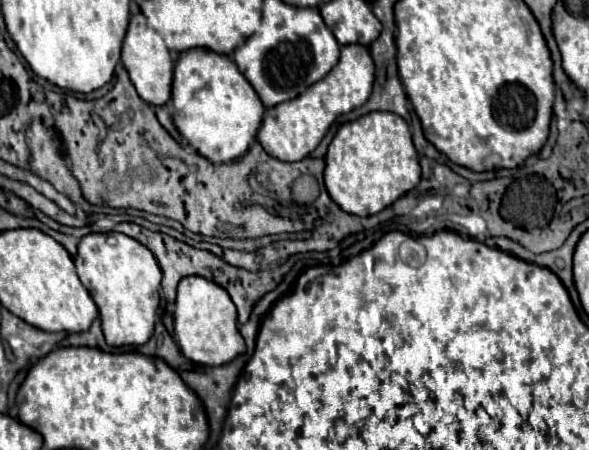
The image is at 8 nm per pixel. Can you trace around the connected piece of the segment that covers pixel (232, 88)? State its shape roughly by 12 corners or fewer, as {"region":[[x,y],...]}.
{"region":[[179,54],[173,122],[213,164],[241,158],[265,112],[231,58]]}

